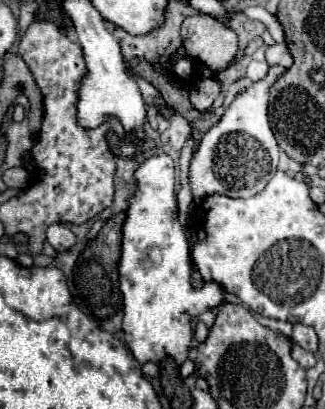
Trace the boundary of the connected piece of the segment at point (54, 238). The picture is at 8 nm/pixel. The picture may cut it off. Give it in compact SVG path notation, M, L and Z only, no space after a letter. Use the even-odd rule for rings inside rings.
M60 223L48 227L46 239L48 239L48 243L50 243L58 253L70 251L70 249L76 245L76 235L74 235L66 225L60 225Z

